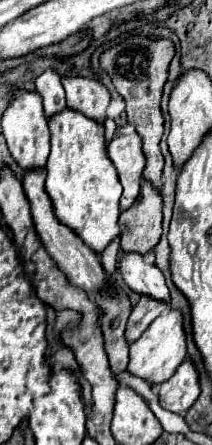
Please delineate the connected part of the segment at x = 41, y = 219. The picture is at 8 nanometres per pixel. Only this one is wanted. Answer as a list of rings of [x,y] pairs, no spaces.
[[[41,168],[41,170],[29,170],[29,172],[25,172],[23,190],[25,190],[25,194],[27,194],[27,198],[29,198],[29,204],[31,204],[31,214],[33,214],[33,220],[35,220],[37,234],[39,234],[41,242],[45,244],[47,252],[51,254],[51,258],[53,258],[53,260],[61,266],[61,270],[67,274],[69,282],[71,282],[73,286],[83,288],[83,290],[93,298],[93,294],[95,294],[95,292],[103,286],[103,282],[105,282],[105,270],[103,270],[103,266],[101,266],[97,254],[95,254],[89,246],[85,246],[85,244],[81,242],[81,238],[75,238],[75,234],[73,234],[67,226],[63,226],[63,224],[59,224],[59,222],[55,220],[55,214],[53,214],[53,208],[51,208],[51,200],[49,200],[47,192],[45,192],[43,182],[45,182],[45,170],[43,170],[43,168]]]

